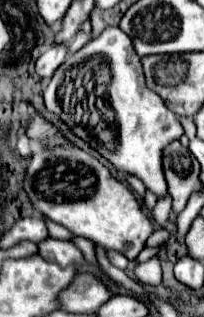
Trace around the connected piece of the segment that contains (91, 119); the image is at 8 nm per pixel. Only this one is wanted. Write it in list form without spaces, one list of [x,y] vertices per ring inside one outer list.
[[[105,28],[79,52],[69,56],[55,70],[43,92],[43,100],[49,112],[59,116],[75,136],[97,150],[119,172],[137,176],[157,198],[167,196],[161,156],[165,146],[179,140],[185,130],[163,100],[145,86],[141,60],[131,38],[121,28]]]

